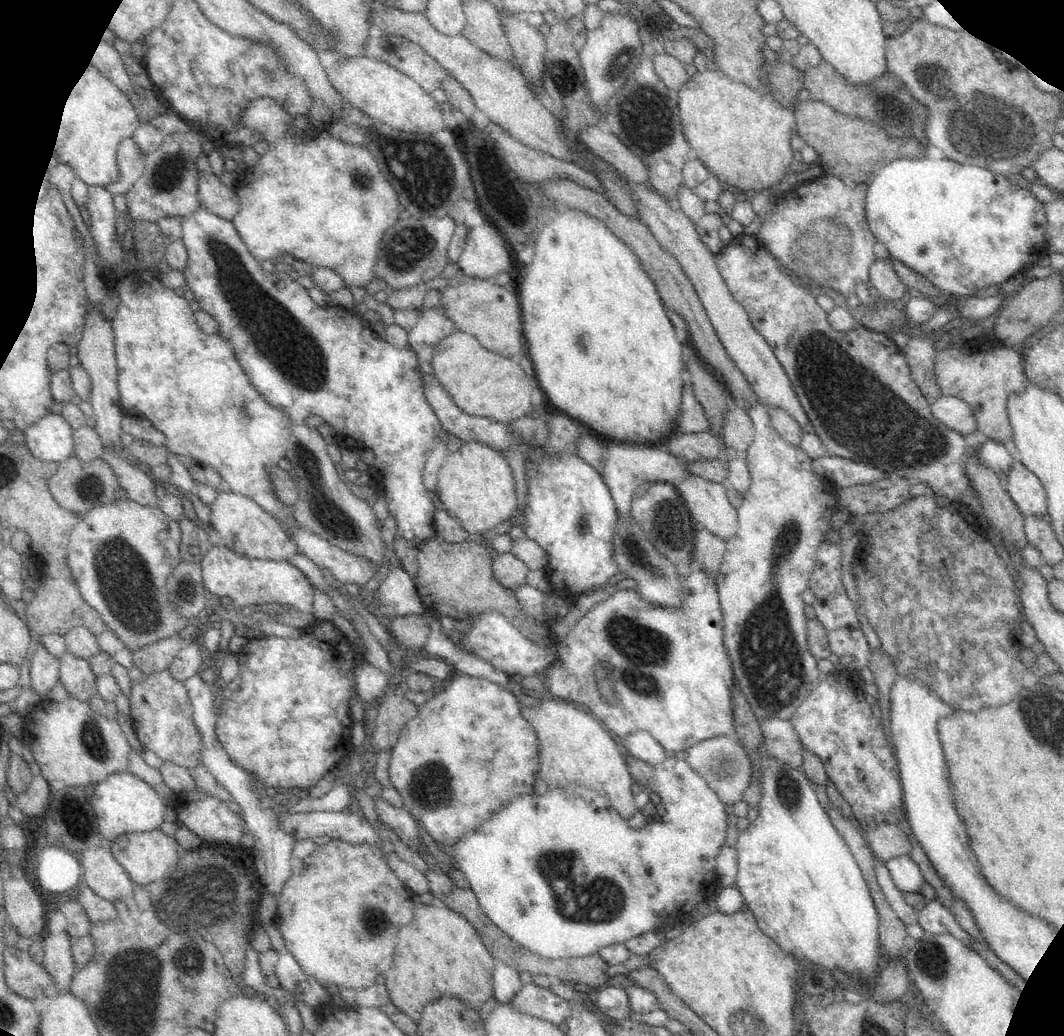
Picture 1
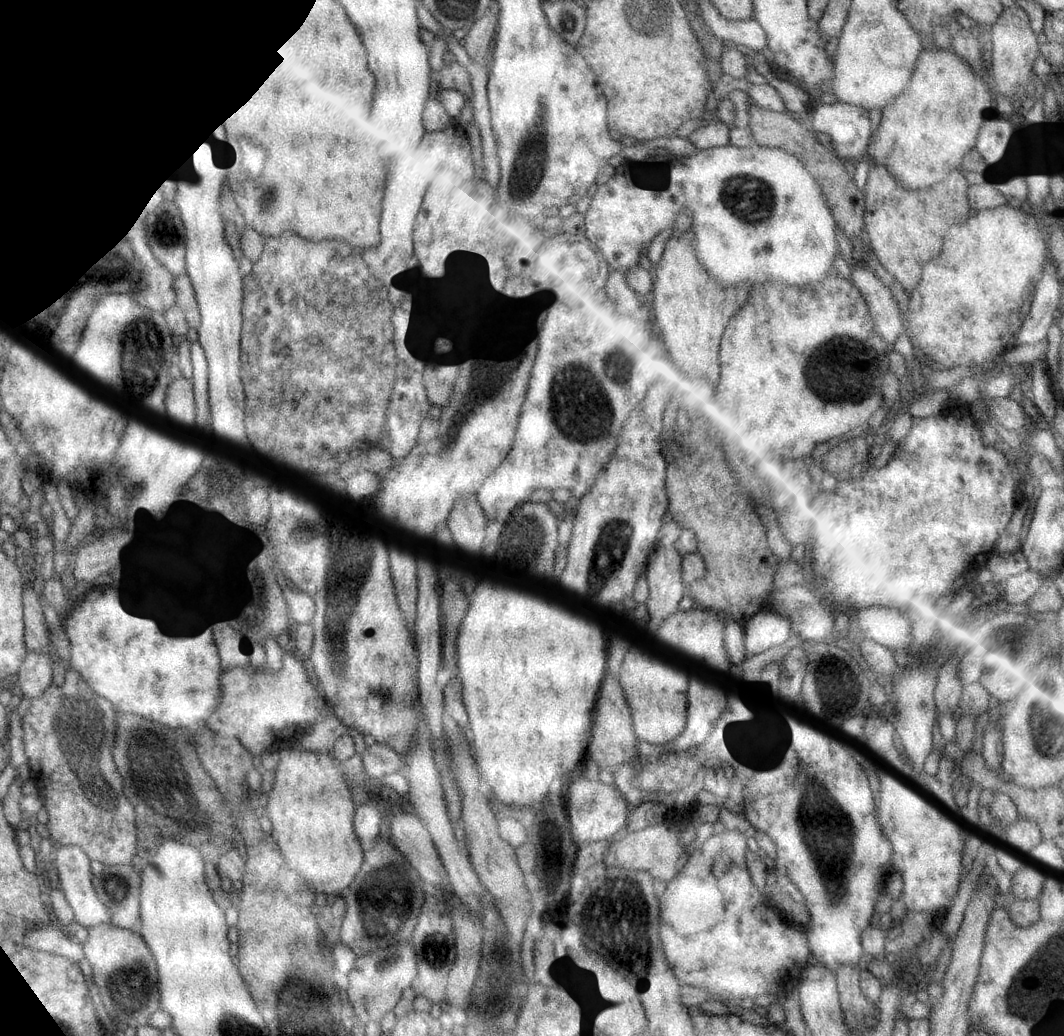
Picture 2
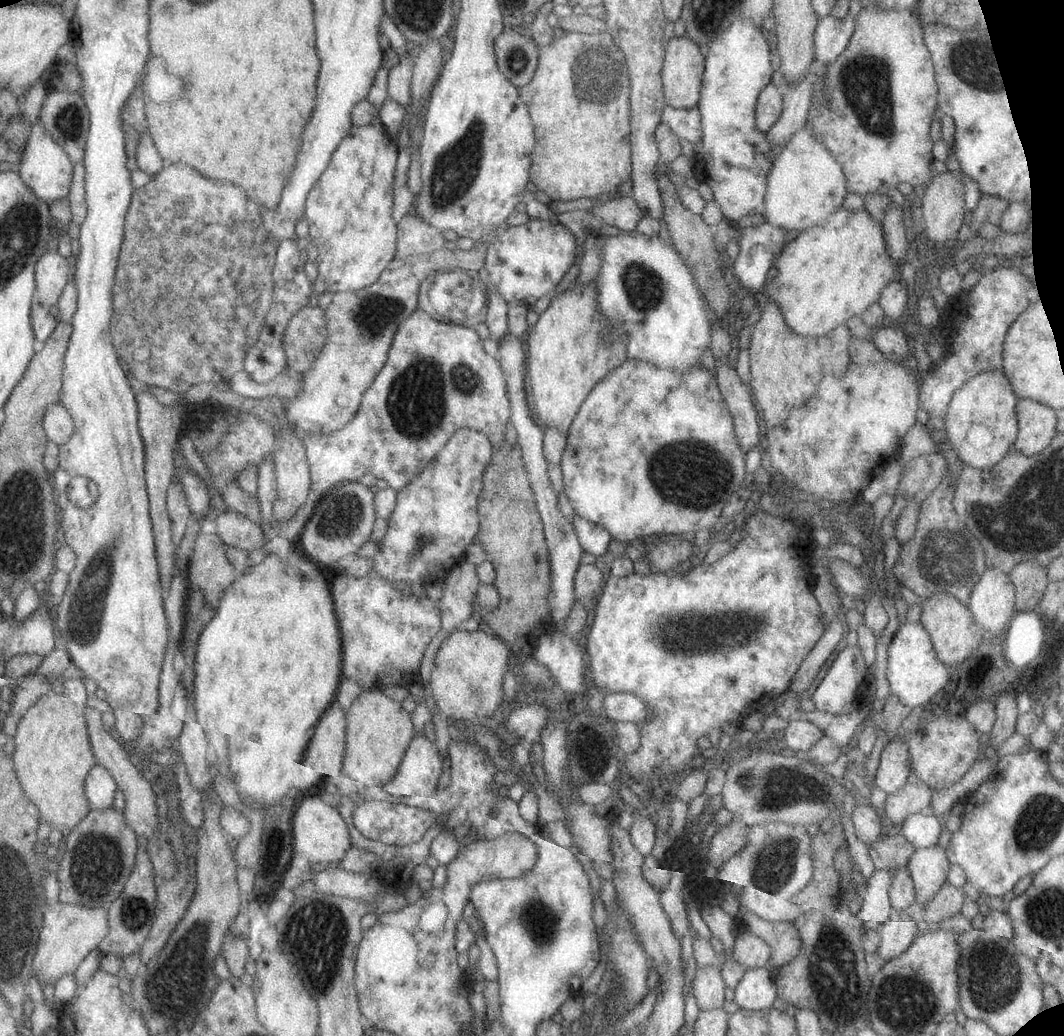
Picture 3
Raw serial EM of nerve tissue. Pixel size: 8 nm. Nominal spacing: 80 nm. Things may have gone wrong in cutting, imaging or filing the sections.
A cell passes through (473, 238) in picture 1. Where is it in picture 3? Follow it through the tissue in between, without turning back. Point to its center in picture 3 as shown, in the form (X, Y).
(322, 833)

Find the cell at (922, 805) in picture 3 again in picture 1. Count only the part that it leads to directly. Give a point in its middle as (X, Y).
(43, 667)

